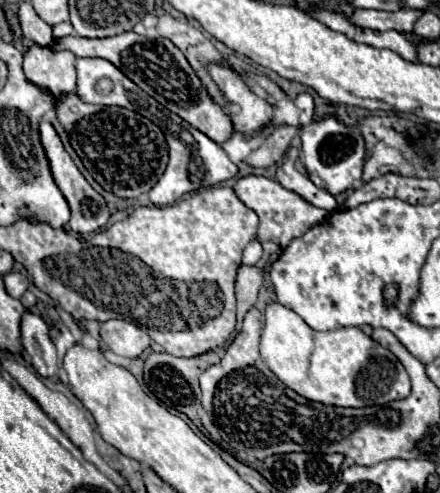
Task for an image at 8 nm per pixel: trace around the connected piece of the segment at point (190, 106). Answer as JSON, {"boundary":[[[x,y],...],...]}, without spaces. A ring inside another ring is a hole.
{"boundary":[[[134,31],[122,33],[106,39],[82,39],[82,37],[62,37],[50,45],[54,51],[72,51],[76,57],[100,57],[116,65],[128,79],[132,79],[144,93],[152,95],[160,105],[188,121],[192,127],[200,129],[212,141],[226,141],[232,135],[232,121],[226,109],[216,105],[200,79],[188,65],[186,57],[178,47],[174,47],[168,39],[148,39],[144,35],[136,35]]]}

